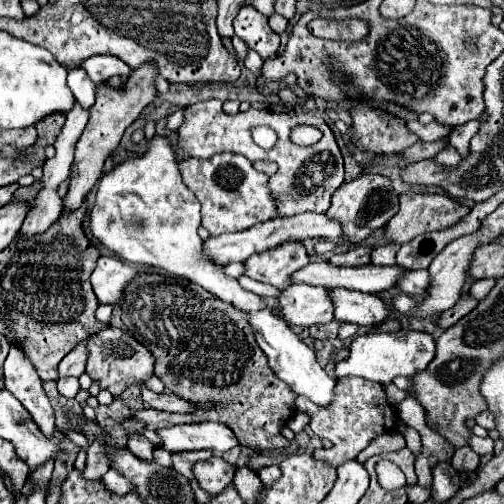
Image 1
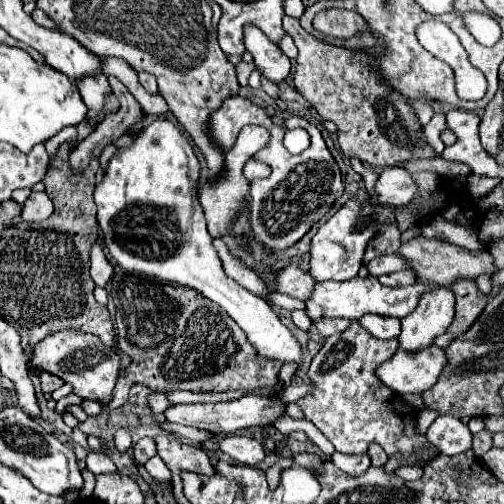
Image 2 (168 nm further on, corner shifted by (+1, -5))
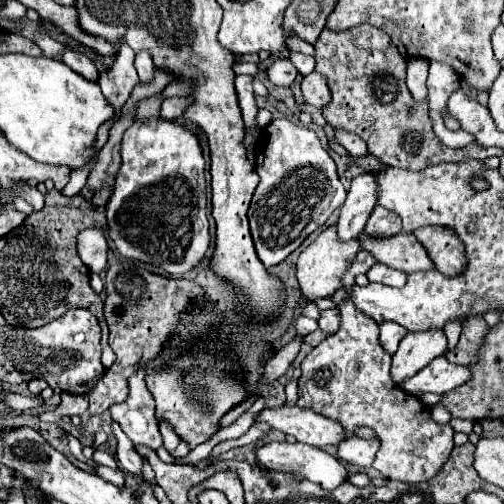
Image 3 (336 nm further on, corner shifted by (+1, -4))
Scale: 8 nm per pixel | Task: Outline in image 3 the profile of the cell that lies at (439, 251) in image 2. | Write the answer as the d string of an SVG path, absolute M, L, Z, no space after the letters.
M397 234L393 238L369 238L363 236L363 248L369 250L377 262L397 268L401 272L427 272L433 270L433 260L429 258L423 244L413 234Z

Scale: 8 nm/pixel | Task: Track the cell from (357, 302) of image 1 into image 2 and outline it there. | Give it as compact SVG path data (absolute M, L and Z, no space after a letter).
M367 315L359 319L359 323L377 339L395 339L401 331L401 321L393 317L379 317L379 315Z

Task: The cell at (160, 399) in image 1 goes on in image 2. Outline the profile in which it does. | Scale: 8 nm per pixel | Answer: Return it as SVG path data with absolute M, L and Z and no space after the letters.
M247 395L243 399L231 401L231 403L191 403L191 405L173 405L167 409L165 417L171 423L179 423L179 425L191 425L197 429L207 429L211 433L235 433L239 429L247 429L247 427L265 427L265 425L273 425L279 417L285 415L285 403L281 399L271 401L271 397L257 397L257 395Z

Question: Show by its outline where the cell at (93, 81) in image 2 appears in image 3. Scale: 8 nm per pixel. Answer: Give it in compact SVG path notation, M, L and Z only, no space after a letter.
M67 48L65 54L63 54L63 62L65 62L71 70L79 72L85 80L97 80L97 78L99 78L99 72L97 72L95 64L93 64L87 56L81 56L81 52L77 52L77 50Z

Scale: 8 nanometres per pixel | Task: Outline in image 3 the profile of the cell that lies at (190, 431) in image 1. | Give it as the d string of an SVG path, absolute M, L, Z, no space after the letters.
M271 442L271 444L265 444L265 446L257 448L257 462L261 466L265 466L267 470L273 470L273 472L285 472L285 474L295 474L297 478L307 478L307 480L319 484L323 490L333 490L341 482L345 482L345 478L347 478L347 470L337 458L329 456L321 448L307 446L307 444L301 444L301 442L293 442L293 444Z

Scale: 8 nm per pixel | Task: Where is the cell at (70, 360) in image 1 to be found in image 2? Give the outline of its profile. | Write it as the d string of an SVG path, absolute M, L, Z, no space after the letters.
M39 373L39 379L41 379L43 393L53 393L55 389L59 389L63 385L63 381L59 381L59 377L55 377L51 373Z

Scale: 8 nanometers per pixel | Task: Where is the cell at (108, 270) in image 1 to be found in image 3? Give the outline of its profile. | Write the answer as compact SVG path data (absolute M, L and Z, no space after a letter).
M87 228L81 232L77 236L77 252L93 274L101 274L107 268L107 242L103 230Z

